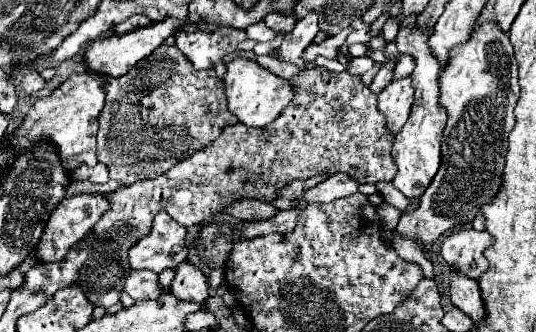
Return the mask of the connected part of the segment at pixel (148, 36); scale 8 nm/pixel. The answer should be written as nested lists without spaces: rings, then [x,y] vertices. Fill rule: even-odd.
[[[152,22],[150,26],[146,28],[138,28],[138,30],[132,30],[130,34],[112,34],[112,36],[106,36],[106,38],[98,38],[94,40],[88,50],[84,52],[84,64],[88,66],[88,70],[96,72],[96,74],[106,74],[106,76],[112,76],[112,78],[120,78],[122,74],[126,74],[130,68],[134,68],[142,58],[150,56],[150,52],[154,52],[158,48],[158,44],[162,44],[170,34],[178,32],[178,26],[182,22]]]

